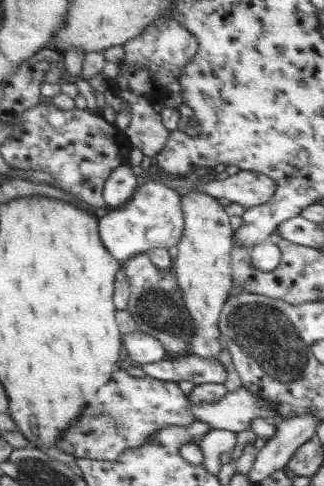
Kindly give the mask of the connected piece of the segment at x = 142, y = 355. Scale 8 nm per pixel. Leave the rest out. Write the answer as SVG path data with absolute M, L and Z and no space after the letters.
M140 330L122 336L122 339L130 358L138 364L150 364L168 358L159 340Z

